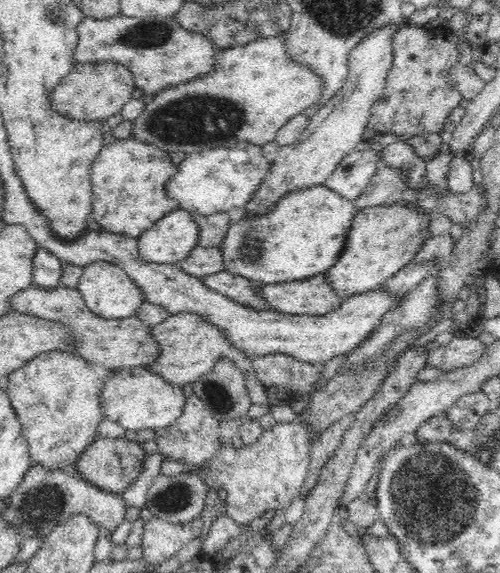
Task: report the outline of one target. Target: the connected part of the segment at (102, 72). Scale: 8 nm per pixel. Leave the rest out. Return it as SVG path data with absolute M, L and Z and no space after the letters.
M76 64L73 71L65 76L51 92L51 109L69 118L84 121L102 121L121 112L123 104L129 102L135 90L132 73L123 64Z

